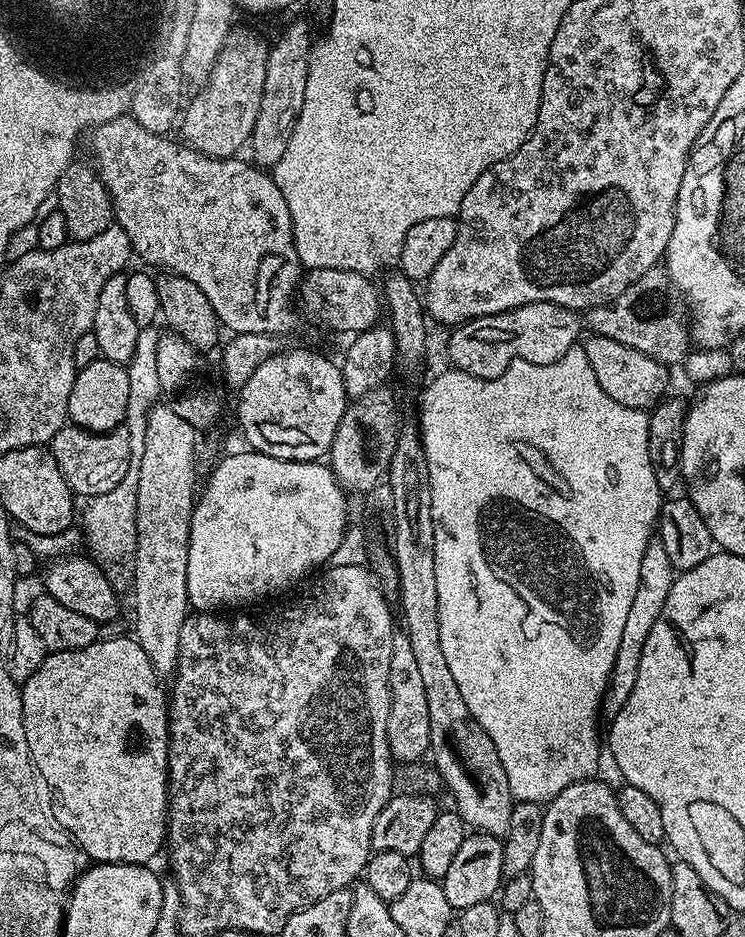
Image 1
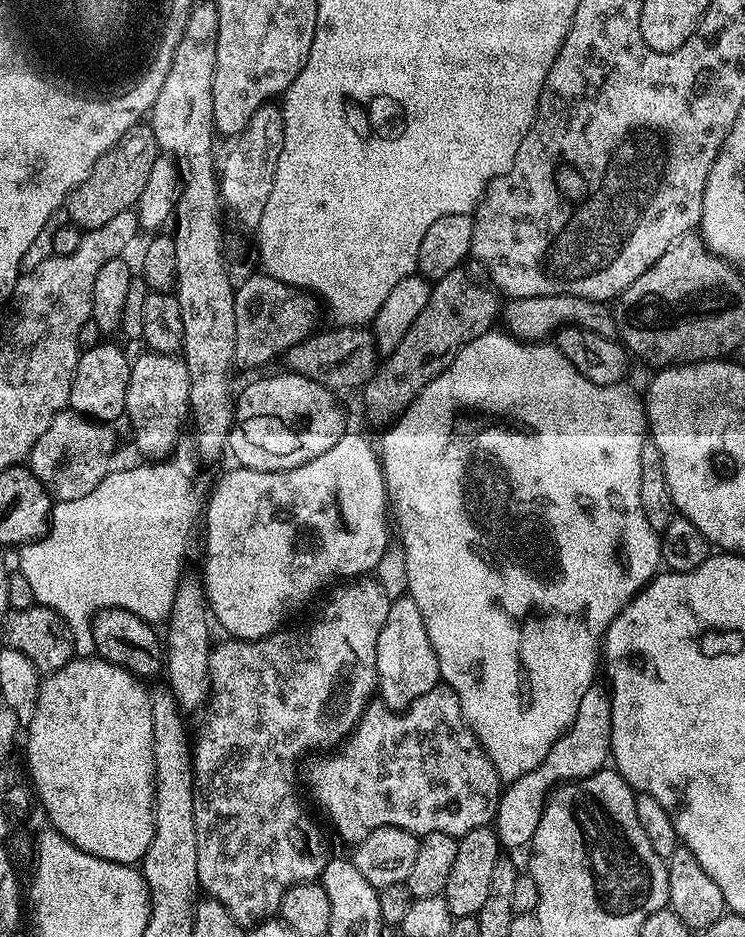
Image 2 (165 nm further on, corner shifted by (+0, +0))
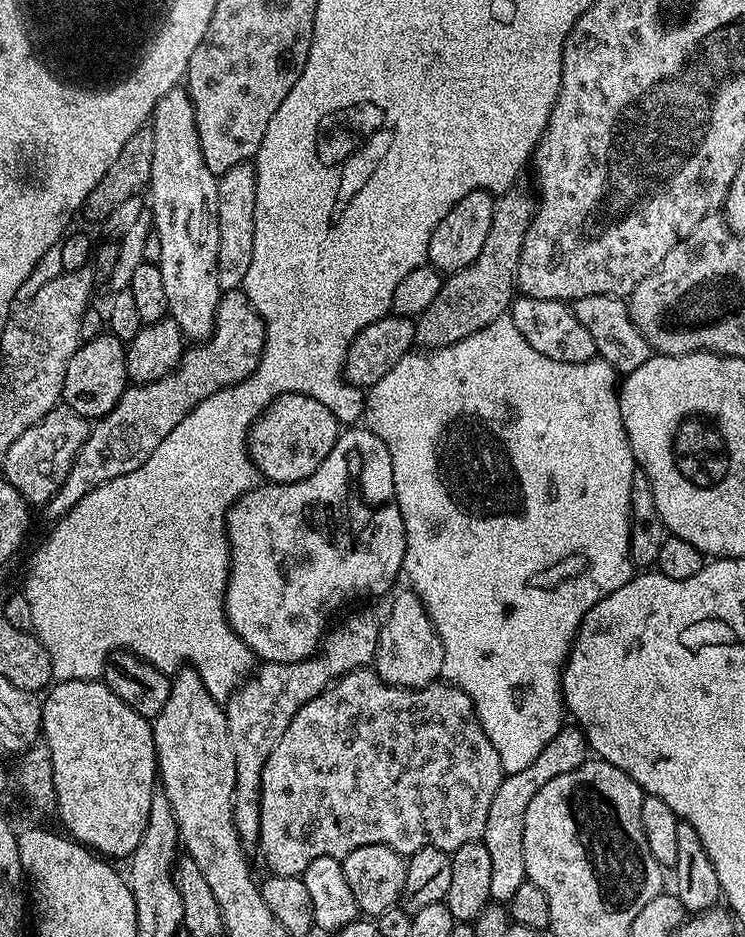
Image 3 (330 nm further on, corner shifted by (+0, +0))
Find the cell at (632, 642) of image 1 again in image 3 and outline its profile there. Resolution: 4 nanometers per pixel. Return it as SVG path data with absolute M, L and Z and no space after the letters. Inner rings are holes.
M565 726L560 729L550 742L546 742L546 750L536 755L530 766L521 768L518 774L507 774L503 782L498 786L498 794L494 794L494 802L490 802L490 814L486 814L486 830L482 837L486 850L490 850L490 894L496 902L506 902L514 898L518 886L522 886L527 880L526 854L522 854L522 826L526 826L526 810L530 806L530 798L550 782L550 778L558 778L558 774L570 774L578 766L582 766L585 760L589 759L590 749L588 740L584 737L583 731L576 726Z

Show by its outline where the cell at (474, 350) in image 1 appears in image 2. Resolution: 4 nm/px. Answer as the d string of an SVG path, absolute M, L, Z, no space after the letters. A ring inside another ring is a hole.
M558 294L557 296L535 296L534 298L522 298L517 296L507 301L508 305L502 308L502 324L508 335L516 337L525 342L544 342L555 337L562 328L585 328L591 332L596 332L600 336L609 338L617 335L616 320L612 316L612 308L605 301L591 300L590 298L578 298L577 296L567 296Z

